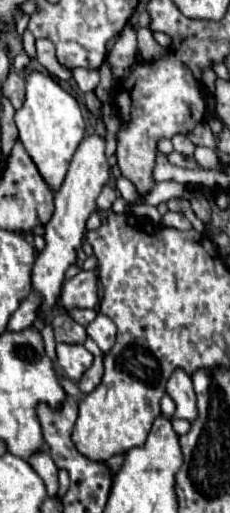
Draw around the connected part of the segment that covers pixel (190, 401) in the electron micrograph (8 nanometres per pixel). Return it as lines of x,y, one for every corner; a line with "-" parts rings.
176,369
176,373
170,377
170,381
166,385
166,393
176,403
174,417
180,417
186,421
194,421
198,417
196,393
192,387
192,379
182,369

